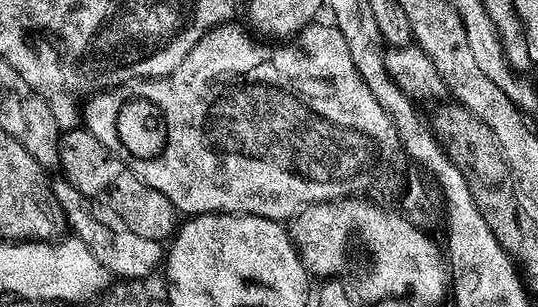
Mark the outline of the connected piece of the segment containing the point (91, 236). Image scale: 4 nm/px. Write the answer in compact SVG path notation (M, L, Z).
M58 179L53 182L54 194L66 216L66 222L72 230L73 236L79 237L87 247L104 263L104 267L111 275L118 279L146 279L149 273L159 272L164 261L163 242L144 239L144 235L136 235L125 227L109 229L100 218L94 214L95 206L89 197L75 187L73 181Z

